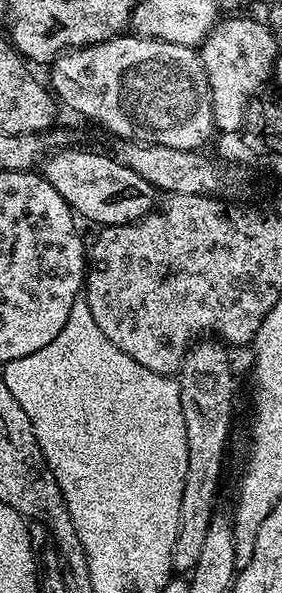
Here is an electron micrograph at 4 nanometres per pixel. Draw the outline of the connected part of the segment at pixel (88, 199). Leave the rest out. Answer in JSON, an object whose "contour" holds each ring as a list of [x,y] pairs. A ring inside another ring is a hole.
{"contour":[[[62,147],[51,152],[41,162],[40,172],[45,181],[60,191],[60,199],[68,202],[83,222],[91,221],[94,227],[127,225],[155,212],[160,193],[152,183],[132,171],[132,168],[119,163],[113,156],[105,157],[90,149],[74,148]]]}

